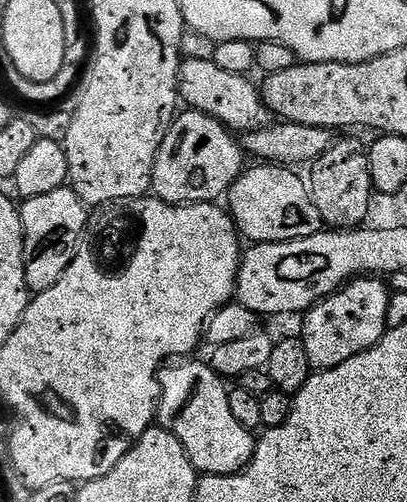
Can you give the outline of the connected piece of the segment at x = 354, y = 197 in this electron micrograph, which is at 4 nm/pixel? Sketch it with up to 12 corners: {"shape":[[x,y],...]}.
{"shape":[[332,140],[310,166],[324,226],[368,220],[368,146]]}

